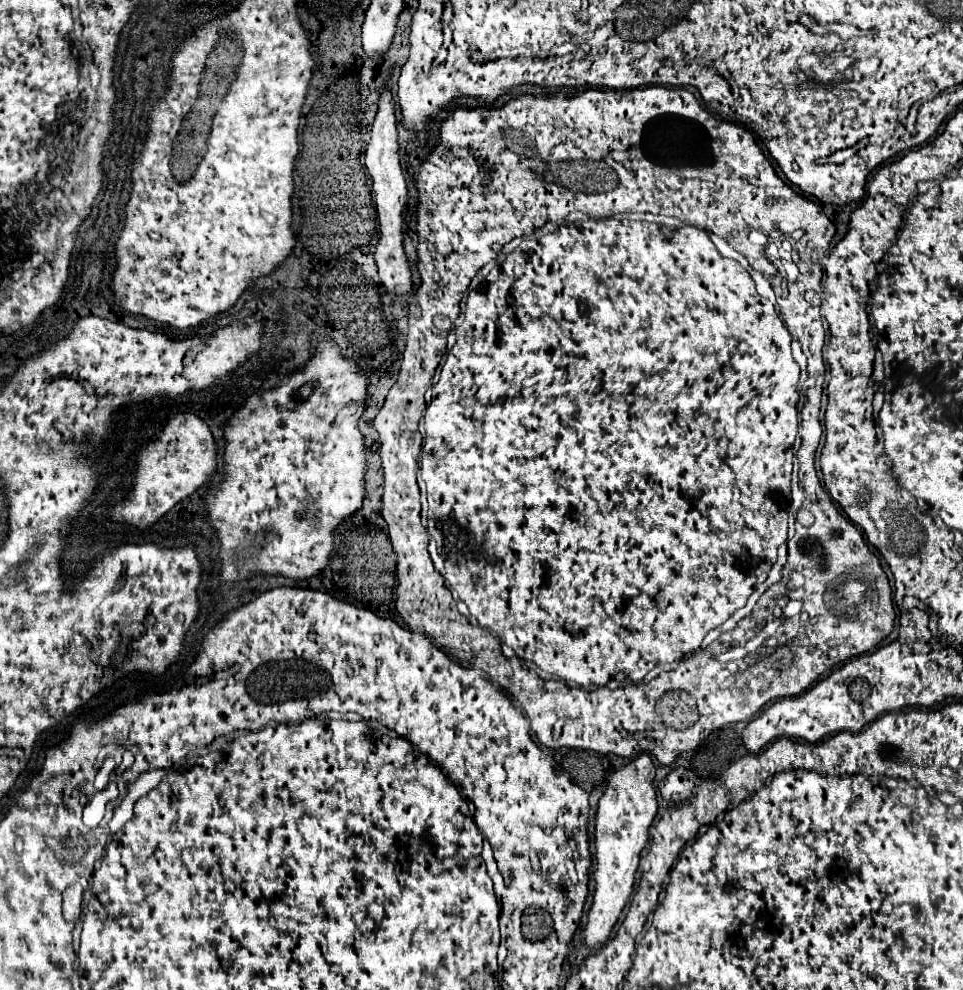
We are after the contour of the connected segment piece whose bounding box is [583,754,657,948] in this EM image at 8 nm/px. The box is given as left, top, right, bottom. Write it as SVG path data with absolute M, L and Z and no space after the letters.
M639 754L631 764L617 770L607 780L607 790L599 800L595 818L595 896L589 912L589 922L583 932L589 948L599 948L609 940L611 928L615 926L623 906L627 904L635 872L639 868L641 850L649 842L649 826L657 814L657 792L655 792L655 766L649 754Z

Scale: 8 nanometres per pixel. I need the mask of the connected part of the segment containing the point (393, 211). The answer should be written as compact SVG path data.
M389 88L381 92L379 100L379 112L371 128L371 140L365 154L367 170L373 178L373 194L377 204L377 216L379 216L379 244L375 248L375 264L379 268L379 278L383 286L393 294L411 294L413 292L413 280L411 280L411 264L403 248L403 216L405 216L405 204L407 204L407 186L405 176L399 164L399 146L397 146L397 118L395 118L395 106Z

